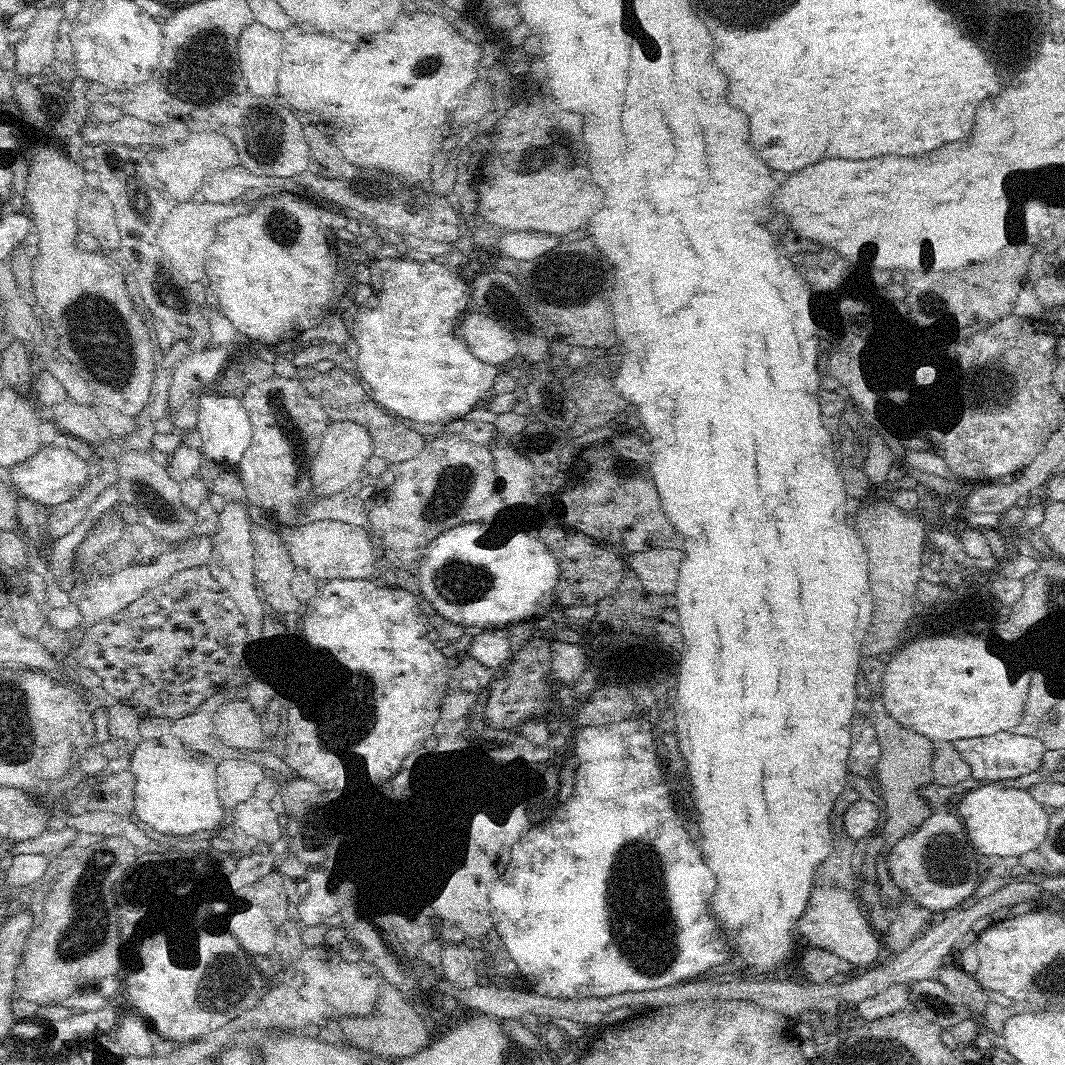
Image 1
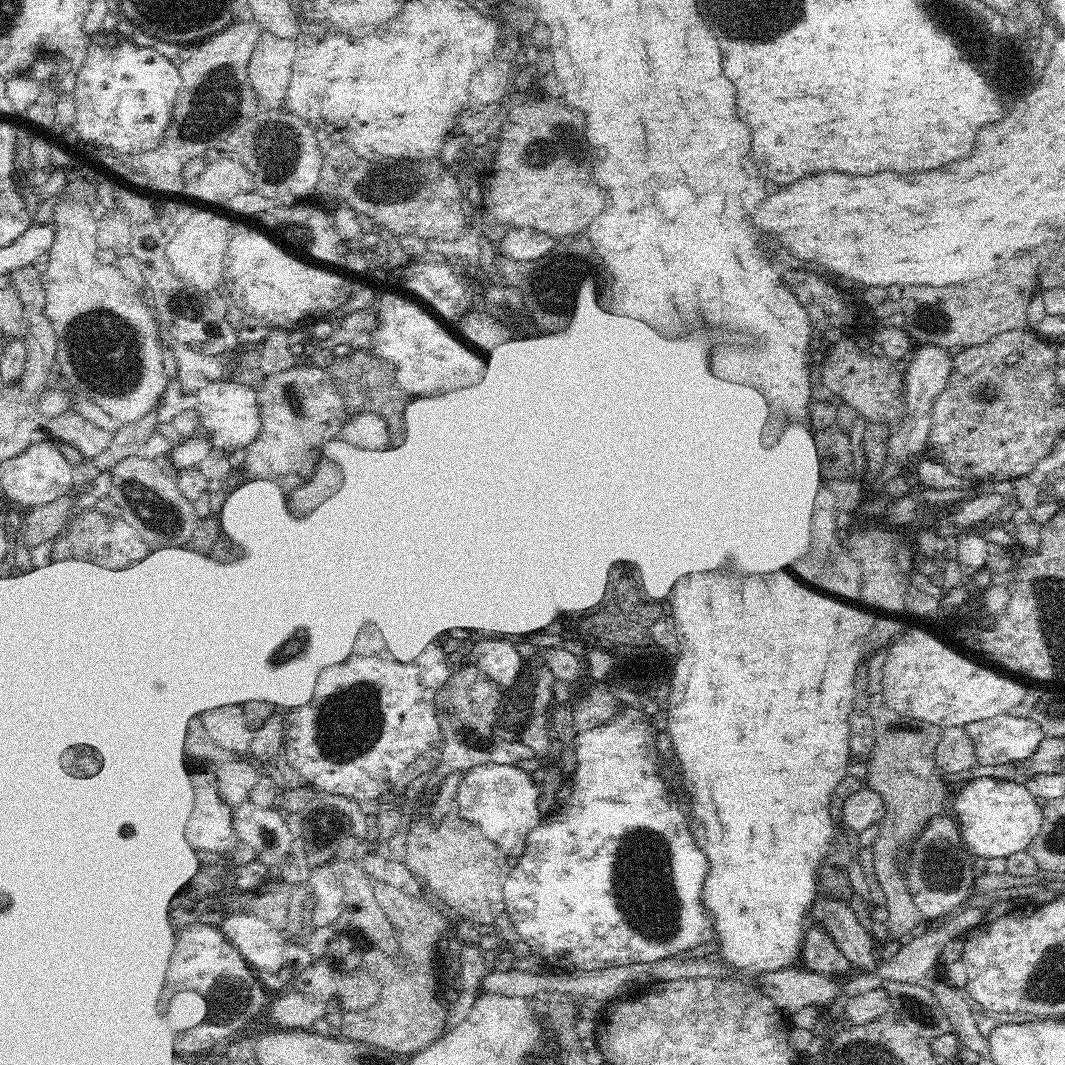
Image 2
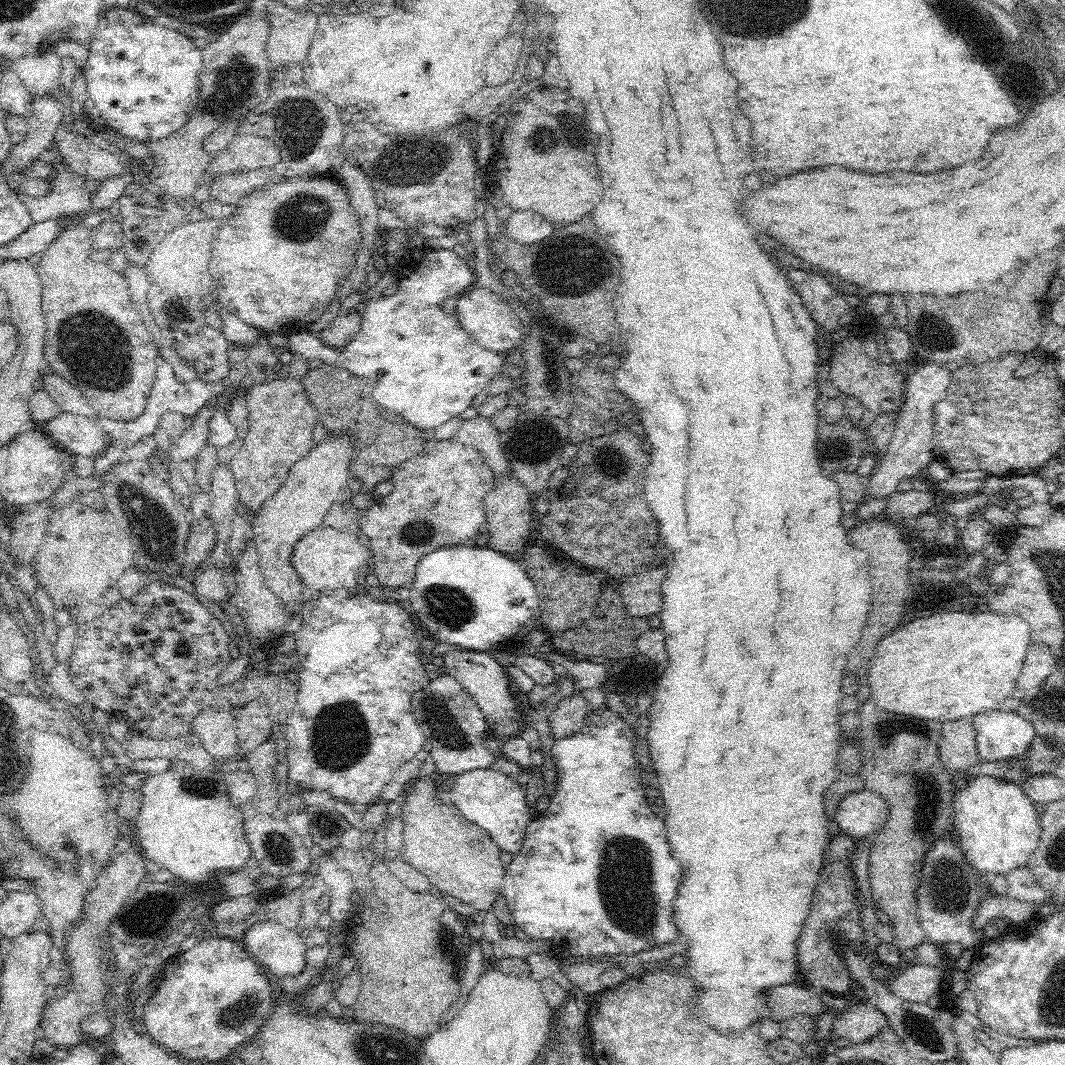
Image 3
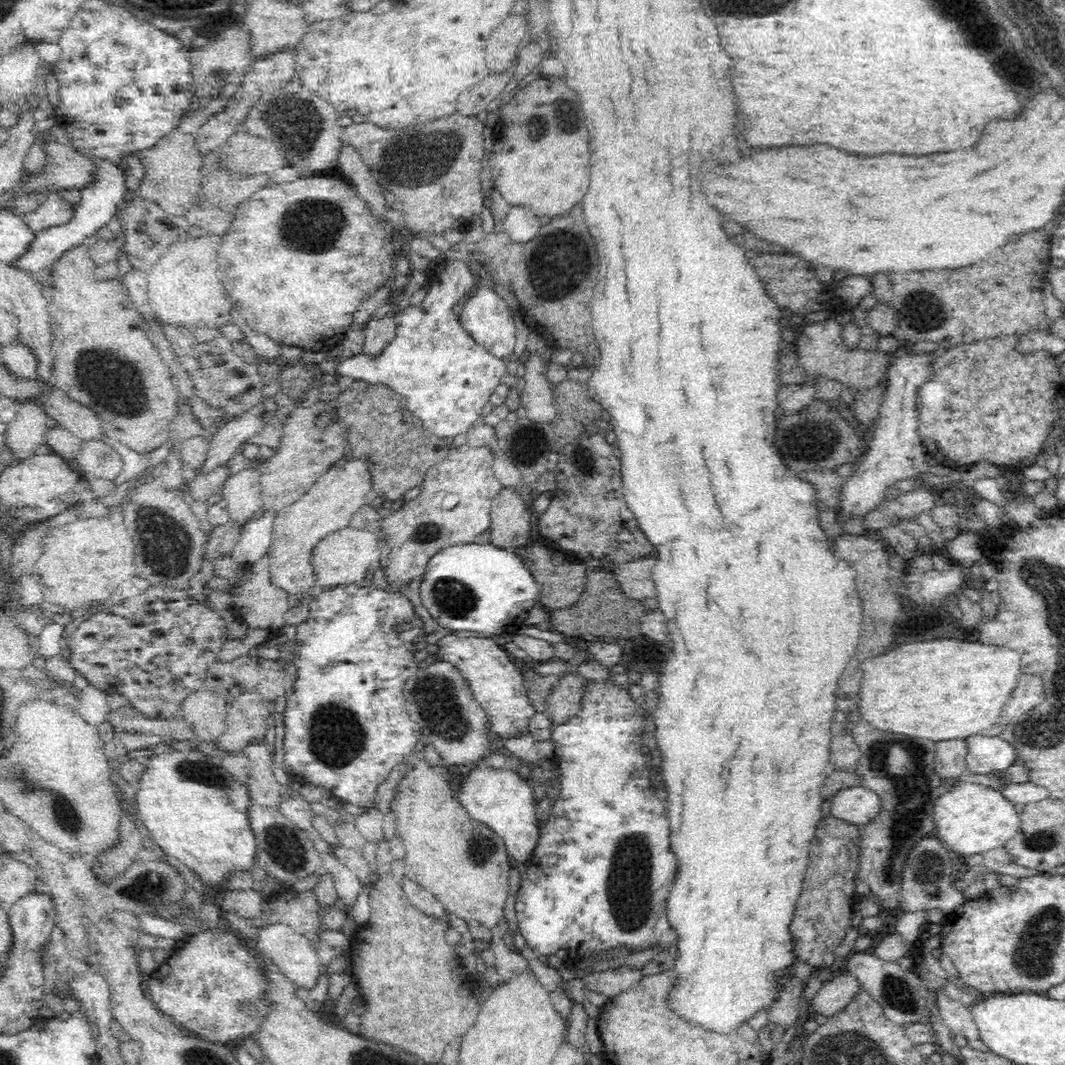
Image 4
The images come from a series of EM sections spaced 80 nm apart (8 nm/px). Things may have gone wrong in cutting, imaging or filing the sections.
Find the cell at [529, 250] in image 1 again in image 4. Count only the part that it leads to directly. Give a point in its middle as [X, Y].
[520, 224]

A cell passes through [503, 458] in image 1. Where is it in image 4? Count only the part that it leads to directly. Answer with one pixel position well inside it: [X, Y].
[510, 524]

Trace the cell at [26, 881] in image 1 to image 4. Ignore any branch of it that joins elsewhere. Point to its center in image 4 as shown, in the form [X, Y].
[15, 880]

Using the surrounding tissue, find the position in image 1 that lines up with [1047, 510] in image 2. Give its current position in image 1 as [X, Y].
[1047, 505]

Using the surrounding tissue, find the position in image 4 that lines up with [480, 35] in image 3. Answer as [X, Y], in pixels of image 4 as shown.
[478, 28]

